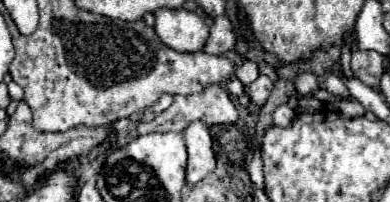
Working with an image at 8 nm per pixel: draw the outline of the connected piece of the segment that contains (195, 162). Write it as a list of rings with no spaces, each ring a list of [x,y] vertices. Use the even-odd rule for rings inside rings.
[[[203,121],[191,123],[185,131],[185,145],[189,153],[187,163],[187,183],[195,185],[203,181],[211,171],[215,171],[215,153],[213,153],[213,139],[209,127]]]

